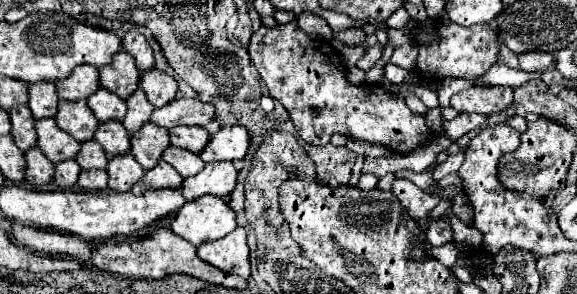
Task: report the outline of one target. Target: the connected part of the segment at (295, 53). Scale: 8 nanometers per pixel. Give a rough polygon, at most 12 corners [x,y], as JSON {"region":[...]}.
{"region":[[296,22],[262,26],[250,58],[300,138],[408,154],[422,114],[346,80],[340,54]]}

